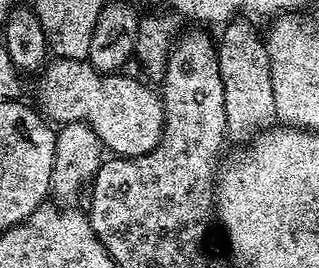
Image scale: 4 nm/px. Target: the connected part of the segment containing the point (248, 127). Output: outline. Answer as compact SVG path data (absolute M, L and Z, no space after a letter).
M244 16L229 21L223 27L222 38L217 45L223 102L226 106L227 137L231 141L238 141L238 144L247 143L259 131L269 127L275 117L269 54L263 35L258 34L251 22L254 23Z

